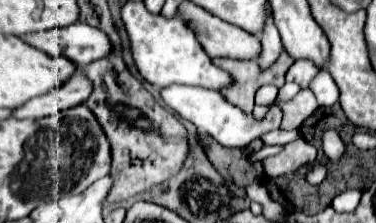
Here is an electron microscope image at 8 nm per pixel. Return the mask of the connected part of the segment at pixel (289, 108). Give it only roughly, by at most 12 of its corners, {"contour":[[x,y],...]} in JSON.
{"contour":[[310,89],[283,105],[283,129],[297,129],[319,107]]}

